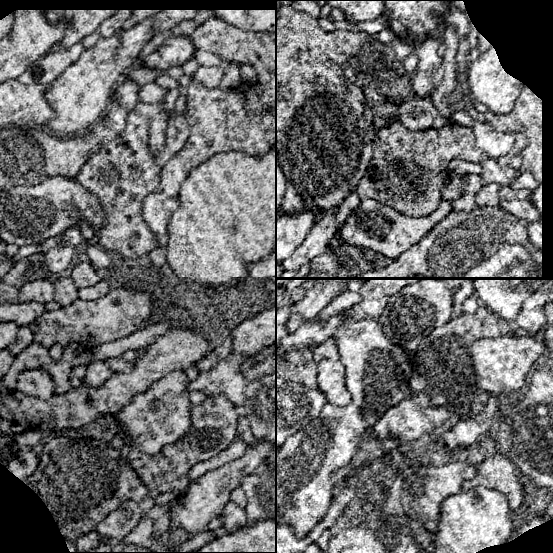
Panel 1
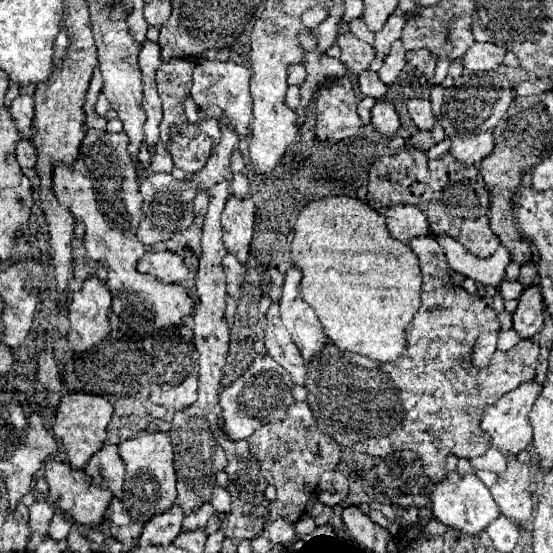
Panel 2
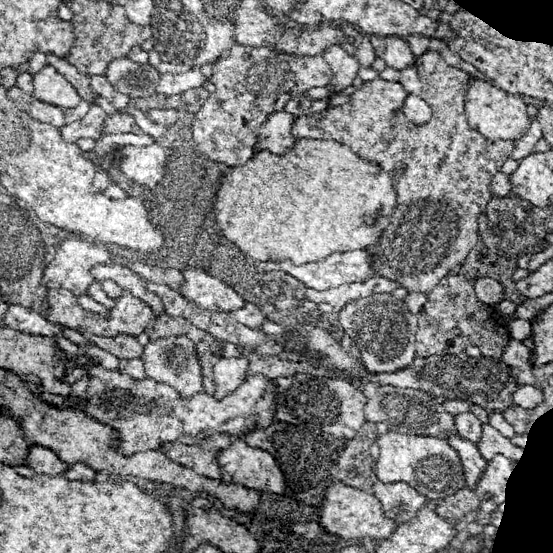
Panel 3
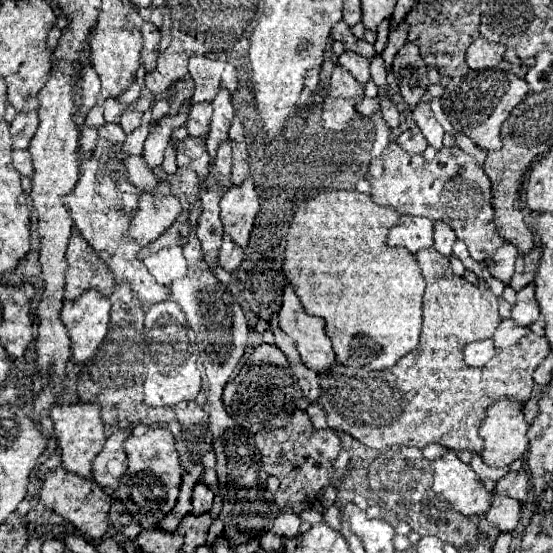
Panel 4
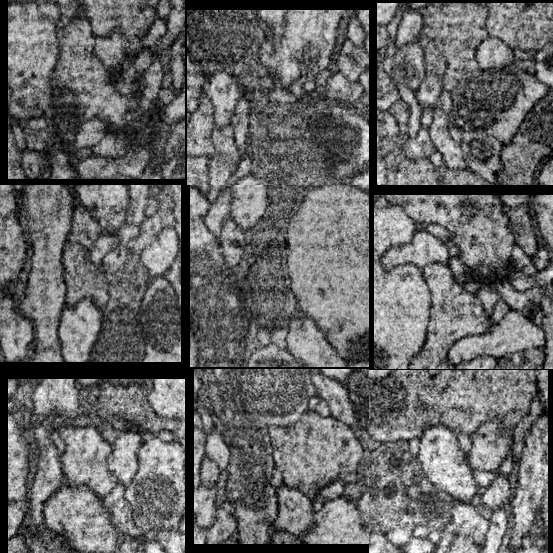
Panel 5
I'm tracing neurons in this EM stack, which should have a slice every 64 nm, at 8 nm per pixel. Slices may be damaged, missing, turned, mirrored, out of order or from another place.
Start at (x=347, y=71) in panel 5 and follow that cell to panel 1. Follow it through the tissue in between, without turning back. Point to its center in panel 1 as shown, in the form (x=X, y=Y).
(x=66, y=289)

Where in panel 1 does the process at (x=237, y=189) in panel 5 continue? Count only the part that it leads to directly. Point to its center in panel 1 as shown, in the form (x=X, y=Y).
(x=249, y=337)

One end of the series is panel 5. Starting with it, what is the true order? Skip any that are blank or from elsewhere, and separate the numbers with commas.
5, 4, 3, 2, 1

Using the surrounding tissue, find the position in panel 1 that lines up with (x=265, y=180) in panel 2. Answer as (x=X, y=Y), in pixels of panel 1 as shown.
(x=200, y=338)

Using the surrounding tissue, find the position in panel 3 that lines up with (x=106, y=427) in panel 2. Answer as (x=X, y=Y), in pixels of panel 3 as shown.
(x=360, y=488)

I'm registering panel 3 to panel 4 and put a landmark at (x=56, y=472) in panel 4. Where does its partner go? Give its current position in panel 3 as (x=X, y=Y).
(x=385, y=551)

